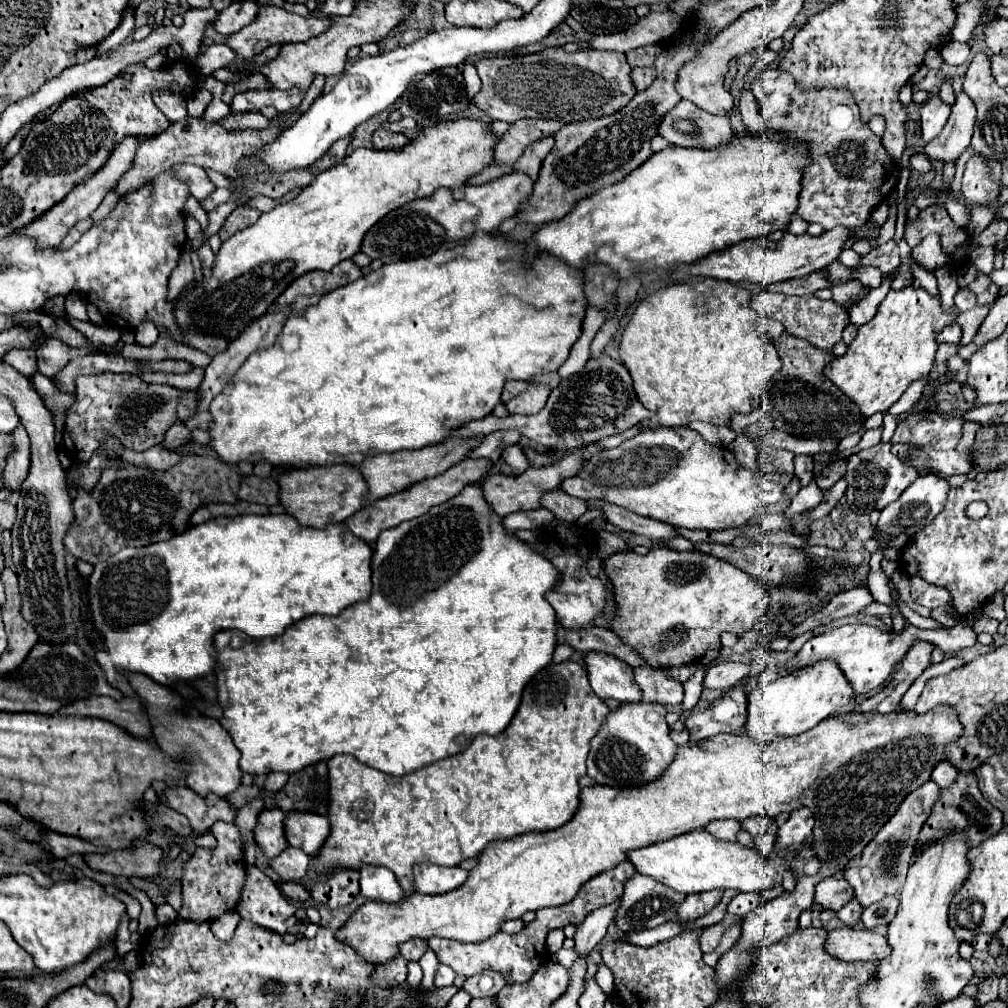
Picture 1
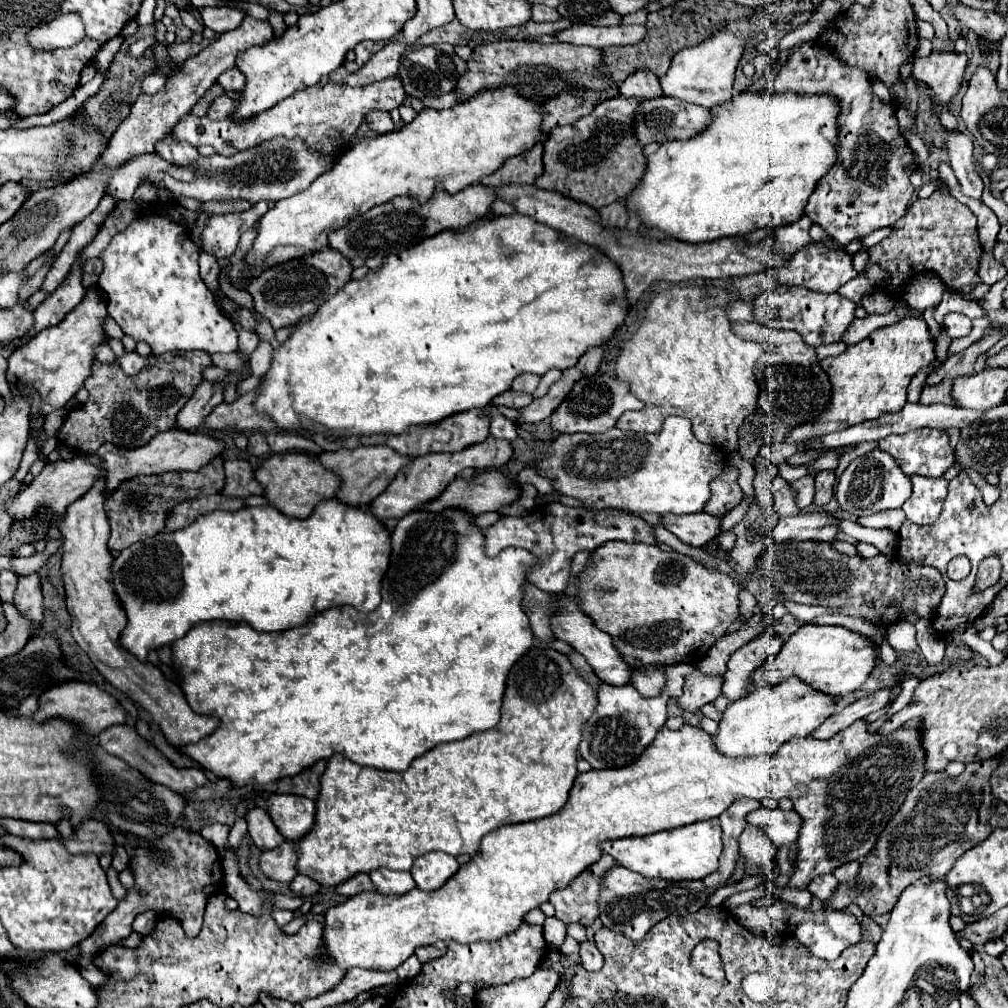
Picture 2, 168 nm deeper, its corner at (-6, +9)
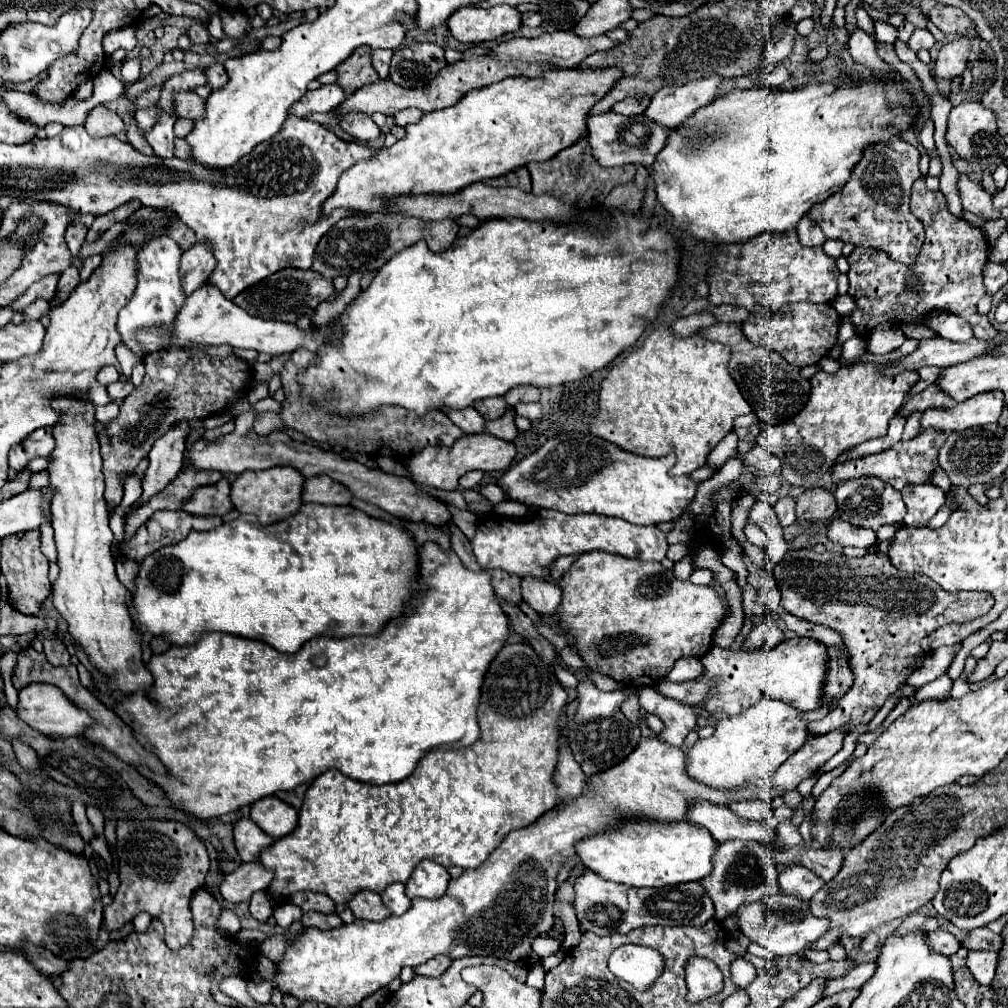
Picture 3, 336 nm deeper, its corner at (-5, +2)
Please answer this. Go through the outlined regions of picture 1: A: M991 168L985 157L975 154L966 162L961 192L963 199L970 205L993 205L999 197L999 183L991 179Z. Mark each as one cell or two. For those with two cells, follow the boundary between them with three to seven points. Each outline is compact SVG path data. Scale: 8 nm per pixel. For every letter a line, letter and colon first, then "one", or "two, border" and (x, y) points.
A: one

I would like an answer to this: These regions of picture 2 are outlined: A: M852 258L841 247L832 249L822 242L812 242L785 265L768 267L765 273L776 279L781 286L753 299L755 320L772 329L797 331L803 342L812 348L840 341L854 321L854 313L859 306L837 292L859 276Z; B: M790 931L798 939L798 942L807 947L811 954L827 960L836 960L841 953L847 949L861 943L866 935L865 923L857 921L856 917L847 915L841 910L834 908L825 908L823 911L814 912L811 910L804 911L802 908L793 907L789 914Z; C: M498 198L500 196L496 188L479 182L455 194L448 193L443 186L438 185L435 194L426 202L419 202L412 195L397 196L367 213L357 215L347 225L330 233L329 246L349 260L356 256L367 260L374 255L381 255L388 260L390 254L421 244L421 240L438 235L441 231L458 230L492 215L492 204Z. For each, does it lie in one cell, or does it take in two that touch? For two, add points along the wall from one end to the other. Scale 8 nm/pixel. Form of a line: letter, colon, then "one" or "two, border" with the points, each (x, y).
A: two, border (781, 286), (806, 286), (814, 291), (836, 292)
B: one
C: one

